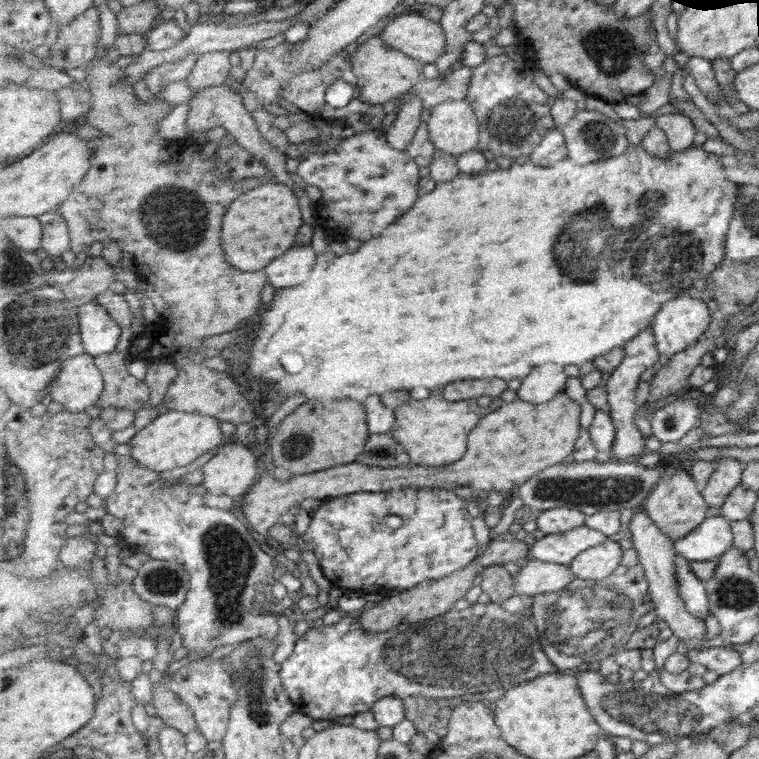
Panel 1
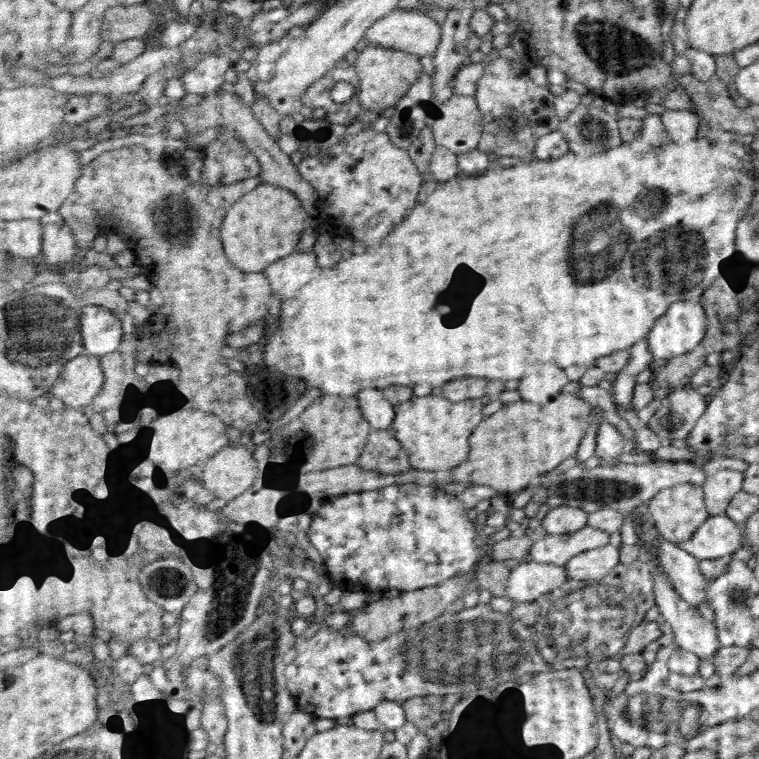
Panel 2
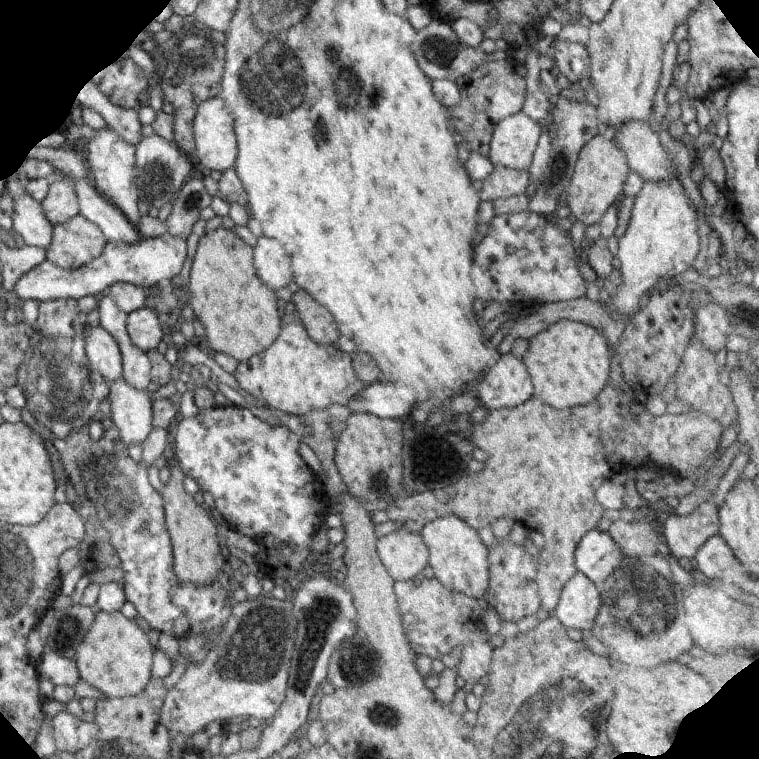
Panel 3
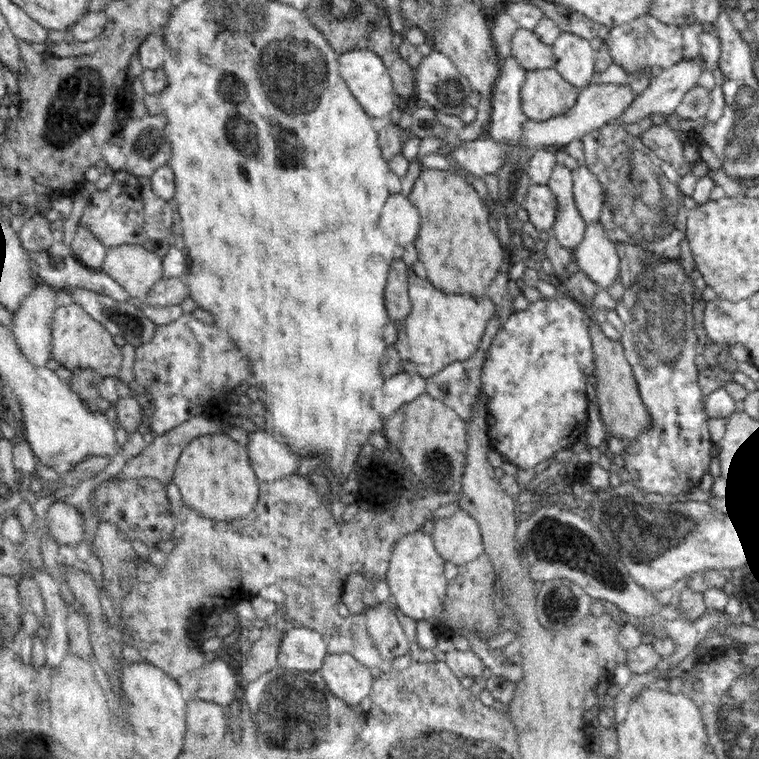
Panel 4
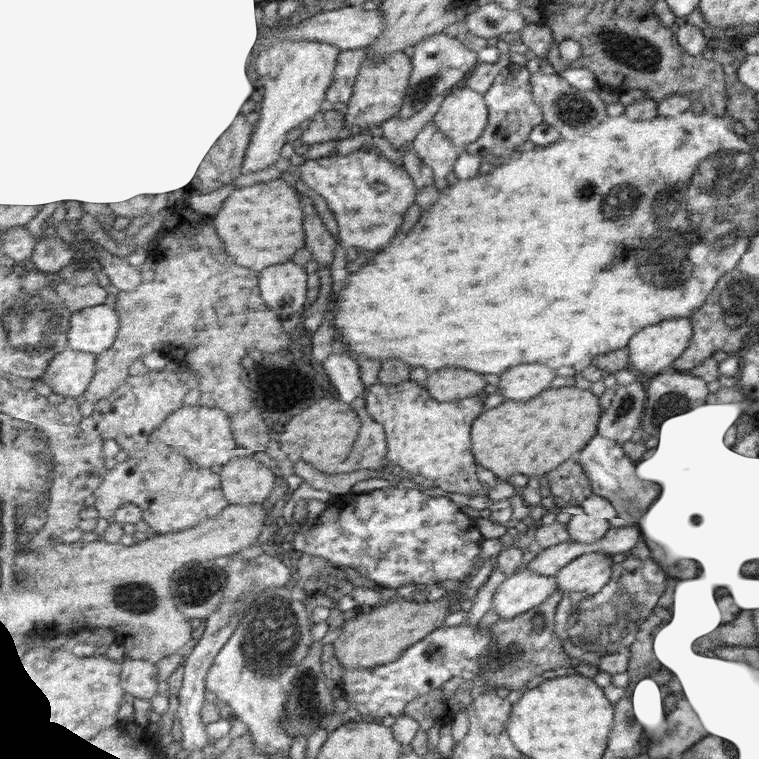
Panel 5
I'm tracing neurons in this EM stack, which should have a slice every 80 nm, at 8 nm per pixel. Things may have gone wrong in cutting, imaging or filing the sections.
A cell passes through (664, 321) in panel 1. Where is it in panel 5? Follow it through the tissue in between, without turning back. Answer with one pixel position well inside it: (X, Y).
(658, 346)

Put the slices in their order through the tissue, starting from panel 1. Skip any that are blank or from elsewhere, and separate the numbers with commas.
1, 2, 4, 3, 5

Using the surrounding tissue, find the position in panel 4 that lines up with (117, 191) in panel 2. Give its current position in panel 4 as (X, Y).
(164, 620)

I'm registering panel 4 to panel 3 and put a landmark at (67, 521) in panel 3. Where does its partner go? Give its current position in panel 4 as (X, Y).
(716, 317)

